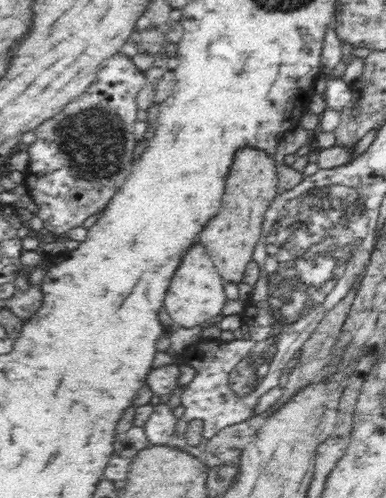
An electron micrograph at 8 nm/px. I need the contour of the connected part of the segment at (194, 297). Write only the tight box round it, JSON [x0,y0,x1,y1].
[164,247,227,329]

